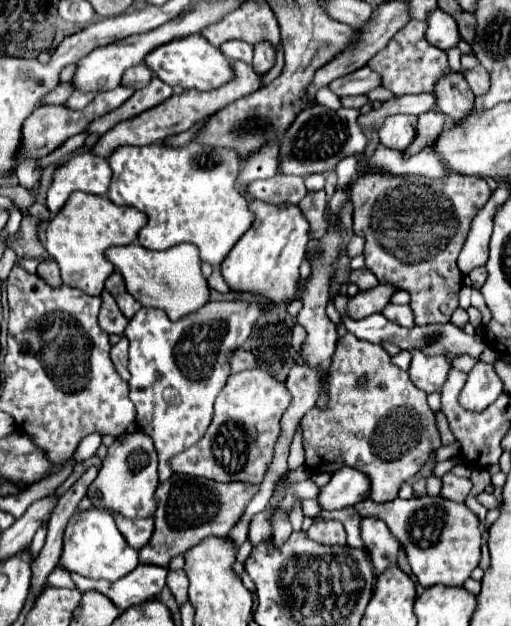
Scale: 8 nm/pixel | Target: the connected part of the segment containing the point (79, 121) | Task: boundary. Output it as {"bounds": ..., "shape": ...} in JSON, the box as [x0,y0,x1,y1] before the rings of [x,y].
{"bounds":[19,87,135,159],"shape":[[[115,87],[113,91],[103,91],[99,93],[85,109],[81,111],[73,111],[65,105],[41,105],[37,107],[37,111],[33,111],[25,123],[23,123],[23,145],[21,145],[21,151],[19,151],[19,159],[25,159],[25,157],[45,157],[49,153],[53,153],[55,149],[59,149],[69,137],[85,131],[89,127],[89,123],[117,107],[121,107],[131,95],[135,93],[133,87]]]}

